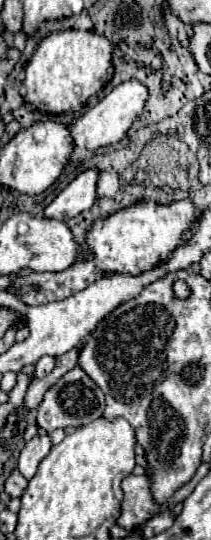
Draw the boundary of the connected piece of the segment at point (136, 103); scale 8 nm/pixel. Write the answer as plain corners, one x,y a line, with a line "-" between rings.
127,80
127,82
121,82
119,86
115,86
103,100
99,100
93,108
89,108
81,118
77,118
73,122
71,134
73,134
75,146
87,148
87,150
97,150
101,146
121,142
125,138
127,130
131,128
131,124
143,114
147,98
149,98
149,90
139,80

